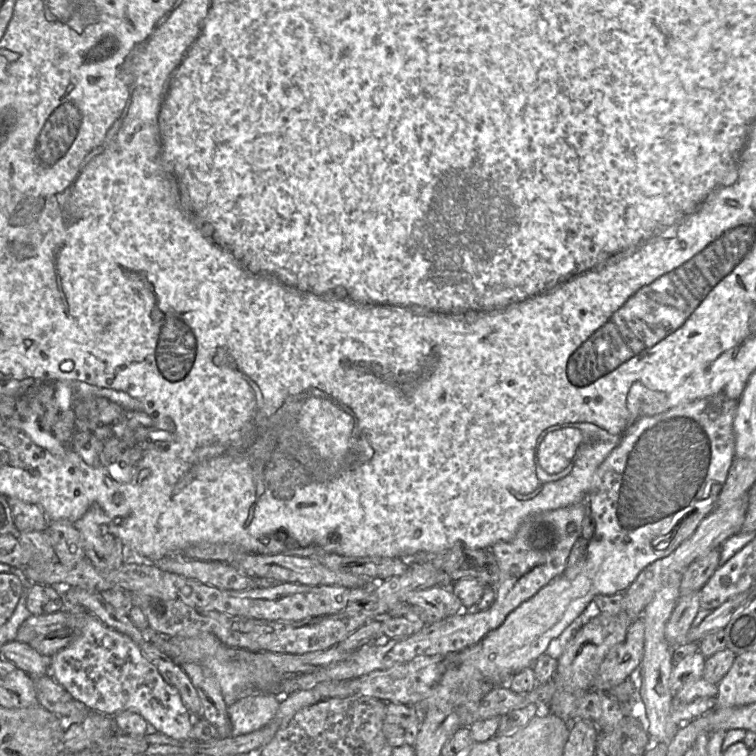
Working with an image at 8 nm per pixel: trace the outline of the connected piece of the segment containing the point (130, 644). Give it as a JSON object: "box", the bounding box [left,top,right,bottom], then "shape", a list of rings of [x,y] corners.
{"box":[49,608,194,741],"shape":[[[70,608],[66,610],[69,614],[69,628],[75,632],[76,638],[49,660],[50,673],[55,680],[75,701],[92,711],[111,717],[121,712],[132,711],[147,721],[150,731],[162,733],[175,741],[188,741],[194,718],[182,702],[179,691],[165,681],[157,667],[142,654],[140,647],[129,636],[108,627],[89,611]]]}

